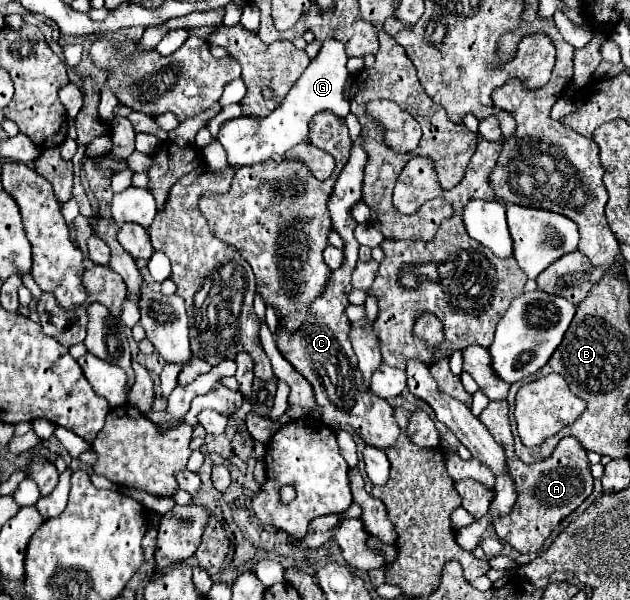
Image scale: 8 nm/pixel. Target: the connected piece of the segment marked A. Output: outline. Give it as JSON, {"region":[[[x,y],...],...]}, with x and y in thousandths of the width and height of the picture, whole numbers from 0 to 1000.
{"region":[[[803,667],[778,670],[762,690],[762,703],[775,713],[784,733],[790,733],[797,747],[803,747],[803,780],[810,793],[816,793],[816,803],[822,807],[822,847],[784,867],[781,877],[787,883],[787,893],[797,903],[816,910],[822,920],[854,920],[863,910],[863,900],[873,893],[873,887],[940,823],[943,797],[937,790],[930,750],[914,730],[892,730],[876,760],[870,760],[860,770],[832,773],[816,757],[816,730],[810,717]]]}

